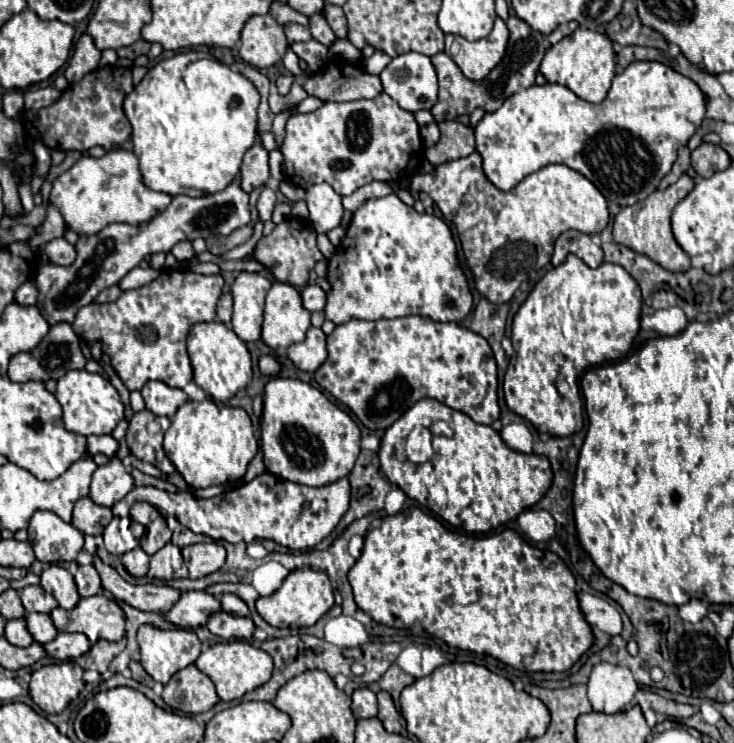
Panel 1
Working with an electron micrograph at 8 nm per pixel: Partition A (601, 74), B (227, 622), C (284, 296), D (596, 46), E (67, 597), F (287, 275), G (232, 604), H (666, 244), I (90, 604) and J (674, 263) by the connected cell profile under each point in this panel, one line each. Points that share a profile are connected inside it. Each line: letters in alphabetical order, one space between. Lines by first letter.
A D
B
C
E
F
G
H J
I

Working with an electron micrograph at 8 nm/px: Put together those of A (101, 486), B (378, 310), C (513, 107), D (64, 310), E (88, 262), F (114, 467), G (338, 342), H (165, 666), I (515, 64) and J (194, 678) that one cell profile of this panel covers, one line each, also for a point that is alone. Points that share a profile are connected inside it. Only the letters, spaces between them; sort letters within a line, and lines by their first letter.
A F
B
C
D E
G
H
I
J

